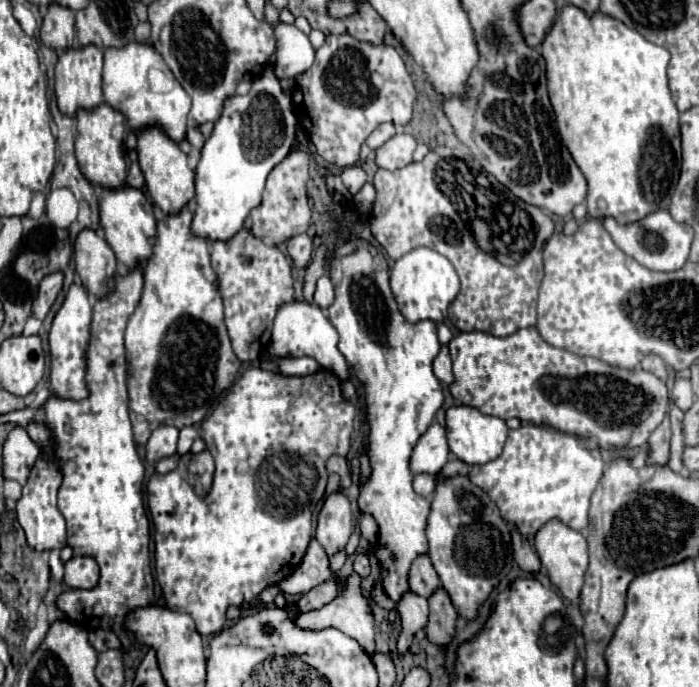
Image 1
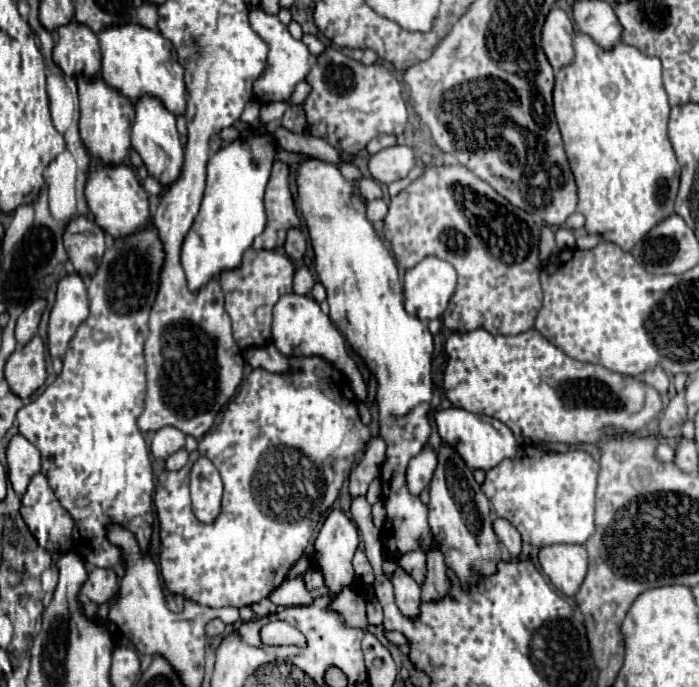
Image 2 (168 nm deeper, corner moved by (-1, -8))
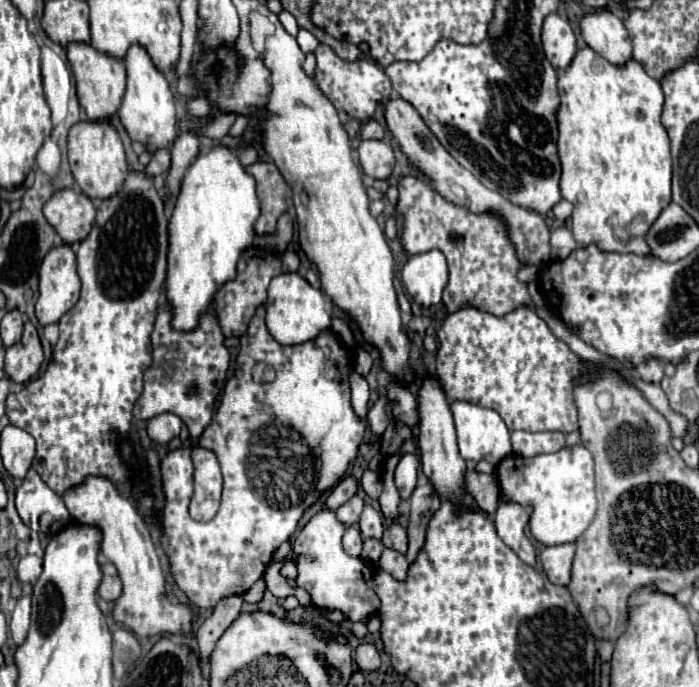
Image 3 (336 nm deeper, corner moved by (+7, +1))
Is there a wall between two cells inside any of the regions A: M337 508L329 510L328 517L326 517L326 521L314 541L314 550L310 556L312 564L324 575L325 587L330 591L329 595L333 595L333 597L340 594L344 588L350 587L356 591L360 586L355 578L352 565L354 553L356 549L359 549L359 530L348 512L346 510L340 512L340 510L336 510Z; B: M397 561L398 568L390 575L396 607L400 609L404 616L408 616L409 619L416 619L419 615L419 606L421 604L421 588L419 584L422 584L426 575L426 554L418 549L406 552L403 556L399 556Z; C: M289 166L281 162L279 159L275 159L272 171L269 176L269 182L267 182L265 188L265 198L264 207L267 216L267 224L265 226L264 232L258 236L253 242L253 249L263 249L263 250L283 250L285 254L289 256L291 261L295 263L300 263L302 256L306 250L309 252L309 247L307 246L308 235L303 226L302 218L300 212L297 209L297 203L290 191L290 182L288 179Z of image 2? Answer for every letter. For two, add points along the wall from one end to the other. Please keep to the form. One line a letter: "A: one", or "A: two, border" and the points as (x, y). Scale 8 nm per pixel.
A: one
B: two, border (398, 567), (401, 567), (418, 584)
C: two, border (301, 227), (292, 227), (286, 233), (282, 249)

